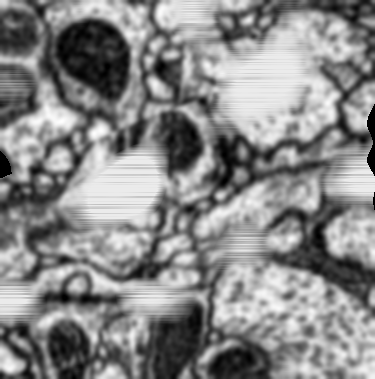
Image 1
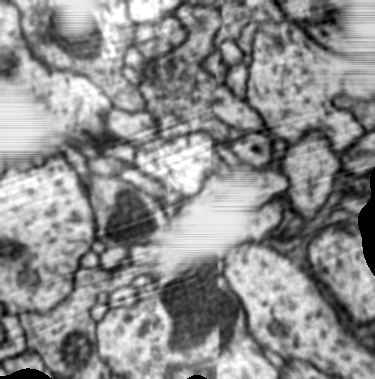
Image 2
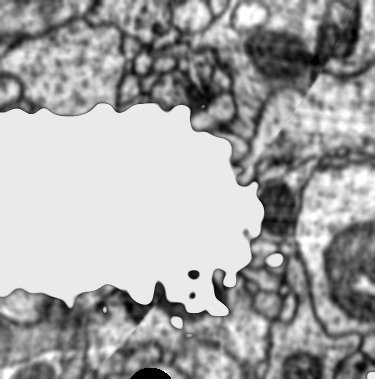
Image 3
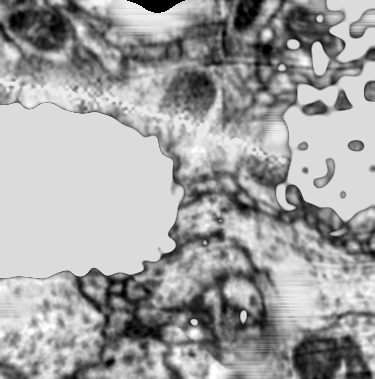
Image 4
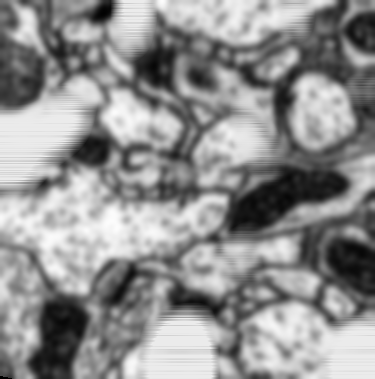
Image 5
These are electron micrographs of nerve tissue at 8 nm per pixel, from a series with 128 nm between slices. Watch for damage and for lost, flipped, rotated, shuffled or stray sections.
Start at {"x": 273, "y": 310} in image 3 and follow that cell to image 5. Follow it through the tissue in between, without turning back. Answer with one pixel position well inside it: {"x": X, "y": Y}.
{"x": 85, "y": 29}

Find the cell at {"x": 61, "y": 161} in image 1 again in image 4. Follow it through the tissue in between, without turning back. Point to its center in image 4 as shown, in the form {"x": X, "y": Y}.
{"x": 177, "y": 279}

